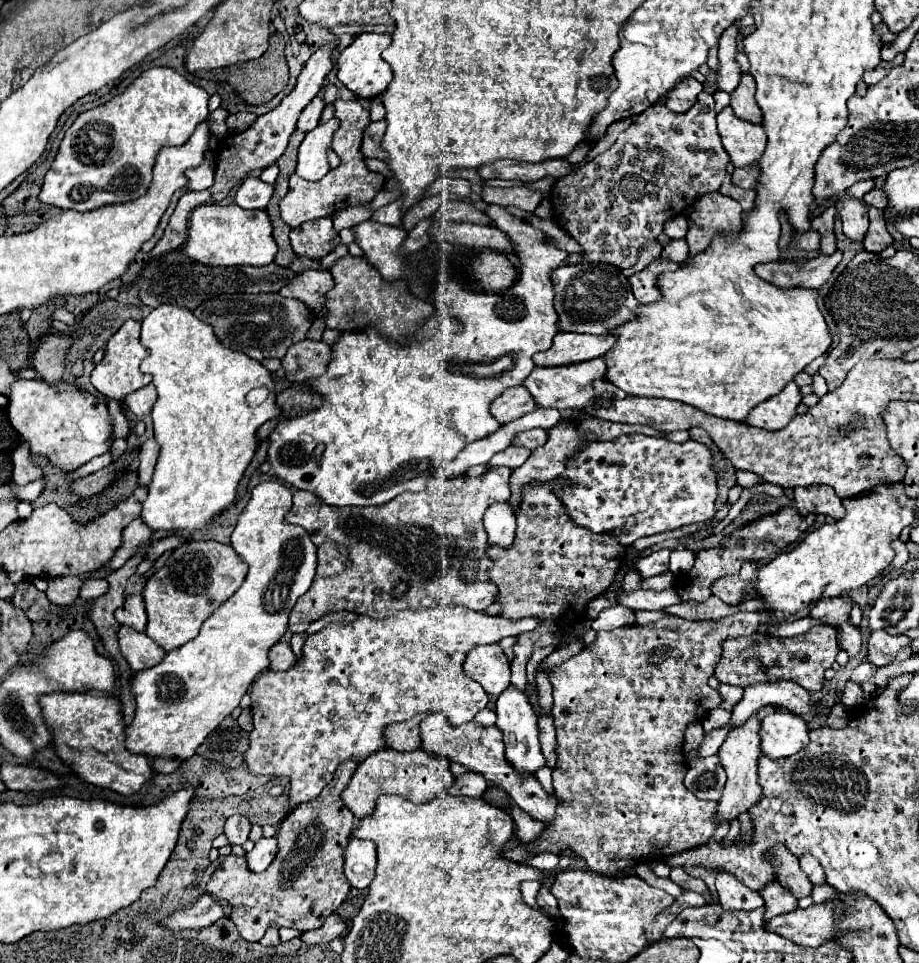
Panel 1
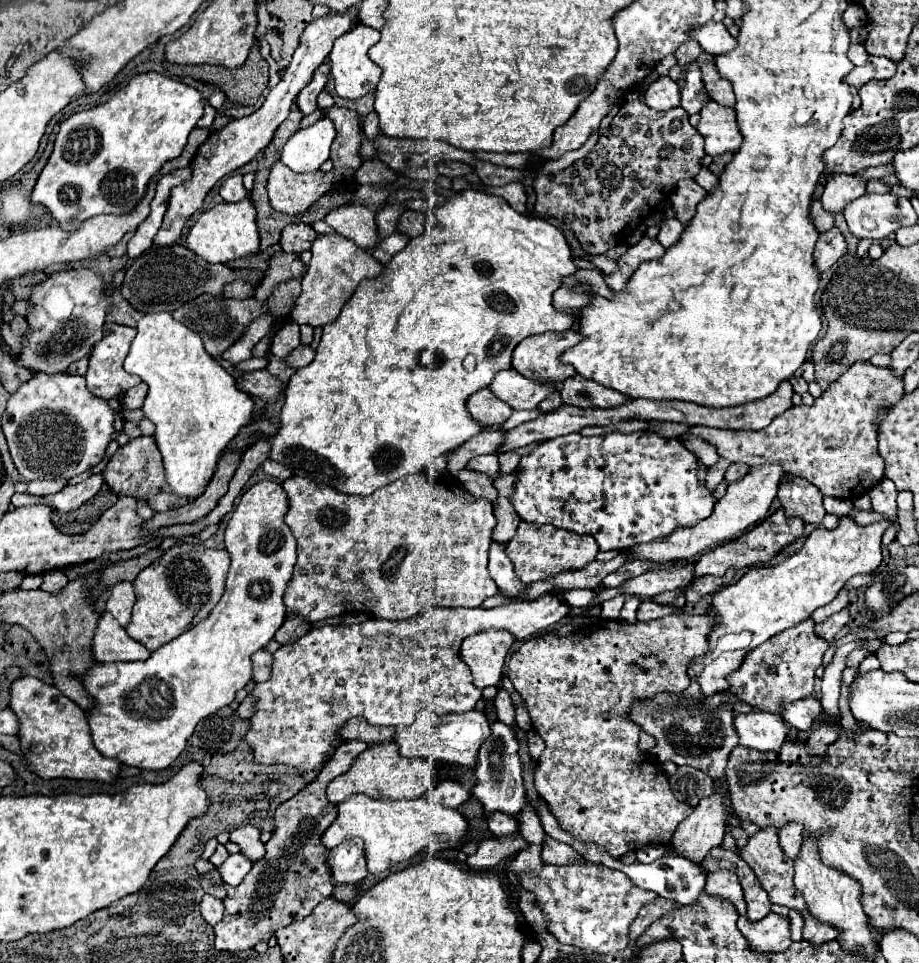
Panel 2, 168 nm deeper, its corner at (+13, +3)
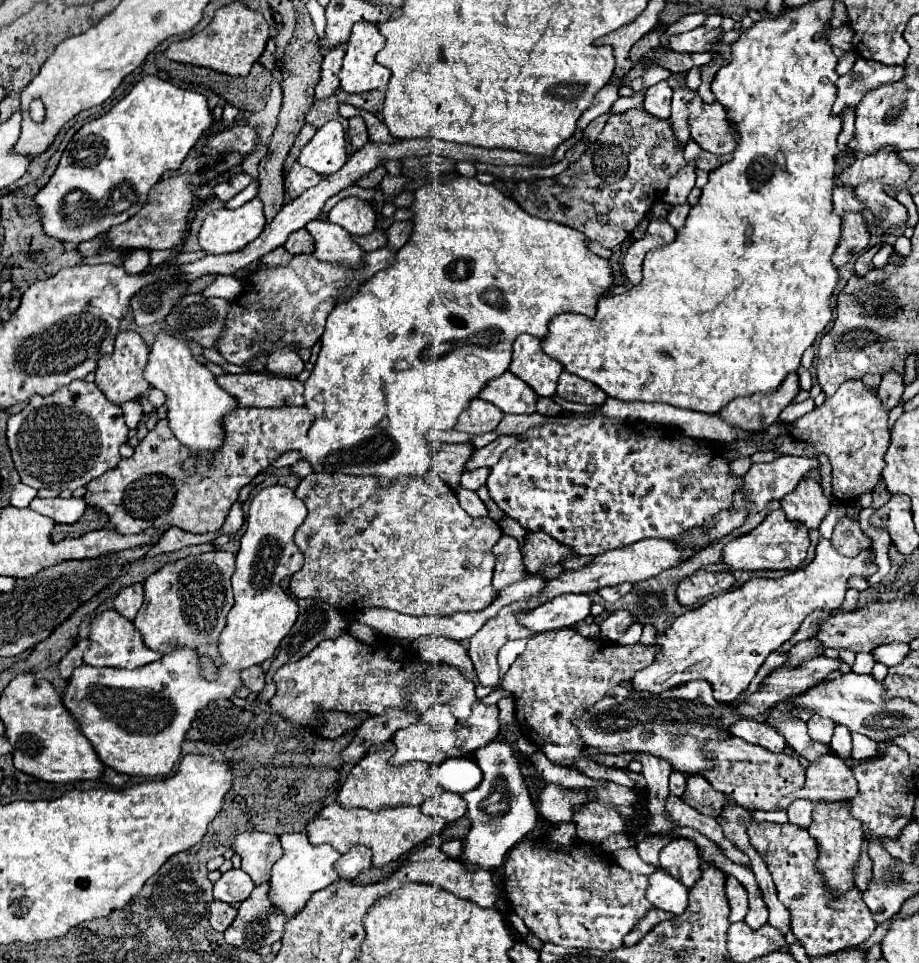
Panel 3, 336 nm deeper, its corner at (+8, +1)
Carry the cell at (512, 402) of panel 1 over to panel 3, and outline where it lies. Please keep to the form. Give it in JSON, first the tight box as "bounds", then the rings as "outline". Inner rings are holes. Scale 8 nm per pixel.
{"bounds":[454,398,504,434],"outline":[[[474,398],[470,402],[470,406],[460,414],[454,430],[468,432],[468,434],[492,432],[500,424],[502,416],[504,414],[496,406],[490,406],[490,402],[484,402],[480,398]]]}

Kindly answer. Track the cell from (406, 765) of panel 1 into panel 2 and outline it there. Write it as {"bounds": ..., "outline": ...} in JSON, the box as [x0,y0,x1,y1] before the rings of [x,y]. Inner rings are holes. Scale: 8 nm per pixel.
{"bounds":[327,742,439,804],"outline":[[[385,742],[385,744],[369,746],[365,752],[361,752],[353,760],[351,768],[345,774],[341,774],[333,782],[329,782],[327,800],[331,804],[341,804],[351,794],[359,794],[359,792],[367,794],[367,796],[373,796],[373,798],[379,798],[379,796],[387,796],[387,798],[393,798],[393,800],[419,798],[419,796],[427,794],[437,784],[437,780],[439,780],[439,776],[433,770],[433,766],[427,758],[411,760],[411,758],[399,756],[397,744],[395,742]]]}

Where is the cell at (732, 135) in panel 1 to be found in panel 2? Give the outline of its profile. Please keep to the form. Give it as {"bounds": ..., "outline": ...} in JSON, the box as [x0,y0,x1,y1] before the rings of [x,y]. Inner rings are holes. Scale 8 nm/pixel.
{"bounds":[697,100,743,156],"outline":[[[709,100],[701,110],[697,130],[705,138],[705,152],[709,156],[721,156],[723,152],[737,152],[743,144],[735,110]]]}

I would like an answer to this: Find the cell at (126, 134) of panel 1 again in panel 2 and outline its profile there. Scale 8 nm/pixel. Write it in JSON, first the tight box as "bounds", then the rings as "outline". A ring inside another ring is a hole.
{"bounds":[31,72,203,228],"outline":[[[157,72],[137,74],[105,104],[77,112],[61,122],[55,148],[37,178],[31,200],[47,206],[47,210],[59,224],[63,224],[63,228],[69,226],[67,220],[71,218],[83,222],[97,214],[125,214],[143,198],[147,182],[161,170],[161,166],[181,154],[189,132],[197,126],[201,116],[203,98],[195,88]]]}

